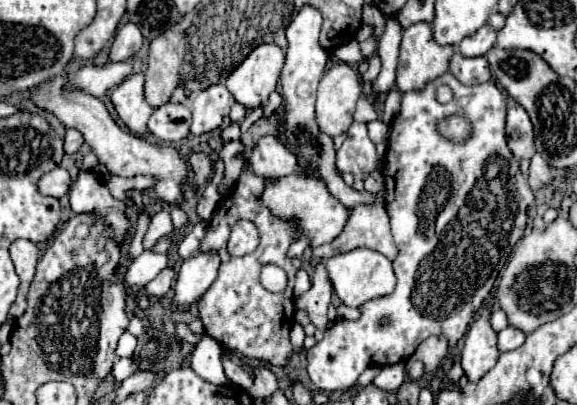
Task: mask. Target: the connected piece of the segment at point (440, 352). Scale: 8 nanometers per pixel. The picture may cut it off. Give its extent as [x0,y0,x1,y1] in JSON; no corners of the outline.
[405,335,449,373]

